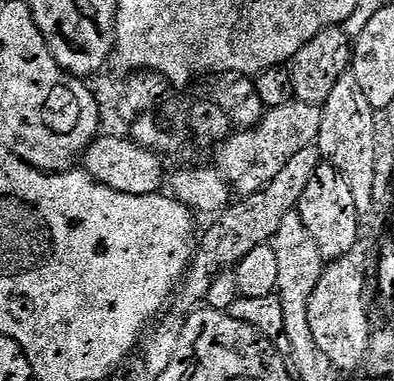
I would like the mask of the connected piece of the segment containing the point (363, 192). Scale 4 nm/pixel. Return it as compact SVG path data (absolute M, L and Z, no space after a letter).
M339 79L334 84L326 101L320 106L319 133L316 140L316 149L327 162L342 175L342 180L350 188L350 198L355 206L362 208L371 202L371 185L374 182L378 133L376 117L369 105L360 100L359 94L352 88L351 82Z

